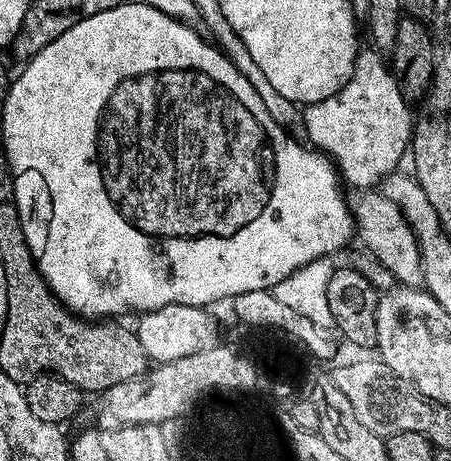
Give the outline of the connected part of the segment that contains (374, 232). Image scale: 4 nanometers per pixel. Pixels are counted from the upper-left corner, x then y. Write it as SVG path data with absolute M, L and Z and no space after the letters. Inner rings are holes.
M357 191L348 198L349 212L353 214L356 236L373 252L372 260L393 276L394 282L405 287L421 285L419 247L407 219L380 191Z

